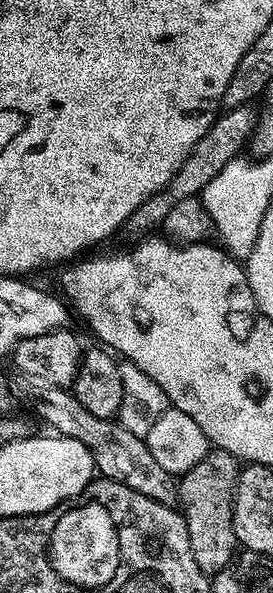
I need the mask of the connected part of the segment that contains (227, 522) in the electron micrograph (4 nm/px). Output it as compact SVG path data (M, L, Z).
M211 448L210 452L204 455L204 459L200 459L200 463L196 463L196 467L181 474L180 480L177 482L178 505L188 527L188 543L192 543L192 555L196 555L196 563L200 566L200 571L204 571L207 575L231 568L236 557L234 549L239 548L234 534L234 492L238 489L239 472L240 462L237 457L223 449Z

